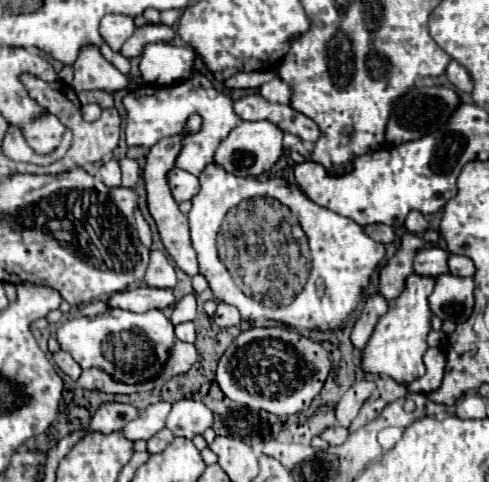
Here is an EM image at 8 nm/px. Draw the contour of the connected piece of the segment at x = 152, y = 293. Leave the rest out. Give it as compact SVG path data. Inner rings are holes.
M137 287L133 291L121 291L115 293L109 299L111 307L119 309L129 309L135 313L143 313L149 309L167 309L175 305L175 297L171 289L153 289L153 287Z

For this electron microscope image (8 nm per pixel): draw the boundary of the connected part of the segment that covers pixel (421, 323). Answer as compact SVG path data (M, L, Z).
M411 275L405 281L405 291L389 303L389 311L377 323L369 343L363 349L361 369L365 373L373 373L379 377L391 377L401 385L409 385L411 381L423 377L423 353L427 351L427 333L431 331L431 309L427 297L431 295L435 285L433 277Z

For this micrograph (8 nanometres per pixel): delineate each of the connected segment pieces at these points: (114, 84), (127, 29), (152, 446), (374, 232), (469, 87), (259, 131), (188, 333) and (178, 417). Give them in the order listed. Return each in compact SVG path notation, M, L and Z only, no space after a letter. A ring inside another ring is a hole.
M85 47L79 53L73 65L73 71L75 71L75 77L71 81L71 89L75 93L95 91L95 89L115 93L115 91L125 89L129 81L107 59L103 59L97 47Z
M105 15L101 19L101 25L99 25L99 33L103 37L103 41L113 49L113 51L119 51L121 45L131 37L135 29L135 23L129 15Z
M161 429L159 433L155 433L155 435L147 441L147 451L149 451L149 453L159 453L159 451L165 449L173 439L175 439L175 435L173 435L169 429Z
M373 223L365 227L365 233L369 233L369 237L373 237L377 243L393 243L395 241L395 231L389 225L381 225L381 223Z
M451 61L449 67L447 67L447 77L449 81L459 89L459 91L465 91L465 93L471 93L473 91L473 81L469 77L469 73L457 63L457 61Z
M241 121L229 137L217 147L215 163L225 167L229 173L237 173L241 177L261 175L269 171L277 159L283 155L283 131L269 121Z
M181 323L175 327L175 337L179 341L185 341L185 343L195 343L195 327L193 323Z
M193 399L177 401L171 413L167 415L167 427L177 437L193 439L195 435L201 435L211 425L213 425L211 411L203 403L193 401Z

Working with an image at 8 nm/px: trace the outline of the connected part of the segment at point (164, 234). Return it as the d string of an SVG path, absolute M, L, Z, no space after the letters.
M173 135L173 137L163 137L157 145L153 145L147 155L147 165L145 165L143 177L145 177L145 187L147 187L149 211L157 223L161 241L163 241L165 249L169 251L169 255L173 257L173 261L177 263L177 267L183 269L189 277L193 277L199 273L199 263L197 263L197 253L195 253L191 237L189 237L189 221L187 221L187 215L183 215L179 211L179 205L171 193L169 179L167 179L167 173L175 167L175 159L181 153L181 143L183 143L183 135Z

